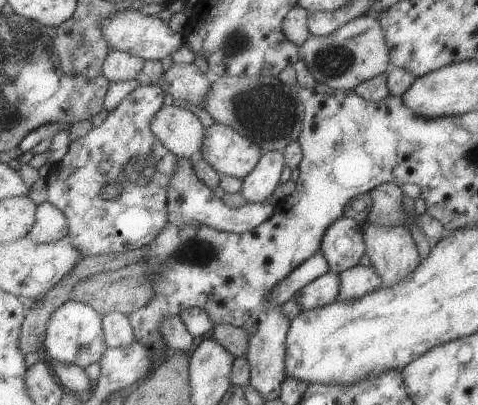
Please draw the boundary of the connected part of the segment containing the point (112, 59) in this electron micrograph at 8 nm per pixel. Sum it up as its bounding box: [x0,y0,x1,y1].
[102,50,144,82]

